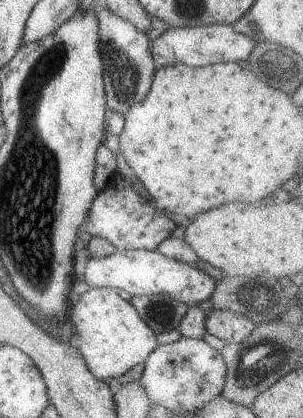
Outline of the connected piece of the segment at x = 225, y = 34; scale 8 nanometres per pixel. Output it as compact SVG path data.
M203 24L170 27L150 43L150 50L157 70L175 64L202 68L213 64L238 62L241 59L247 60L258 43L253 38L237 33L229 24Z

